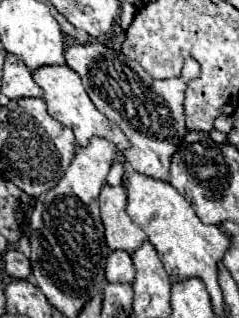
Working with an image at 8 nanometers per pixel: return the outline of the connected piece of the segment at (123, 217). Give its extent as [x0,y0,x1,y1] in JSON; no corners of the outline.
[99,184,147,254]

